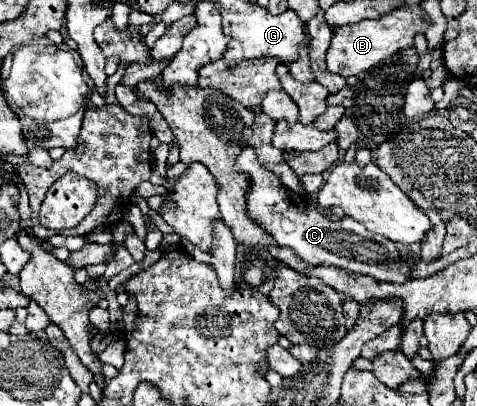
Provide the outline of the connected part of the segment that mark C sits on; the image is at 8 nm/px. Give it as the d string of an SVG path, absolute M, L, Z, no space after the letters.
M245 147L235 161L235 171L245 173L249 179L247 189L247 217L257 223L263 231L267 231L277 245L291 247L301 259L309 265L333 265L337 269L345 269L349 273L371 275L379 281L387 283L405 283L409 281L409 263L401 259L399 249L393 241L373 235L365 229L363 223L353 217L343 217L339 221L331 221L325 213L317 211L309 201L287 189L275 173L261 167L253 147Z

